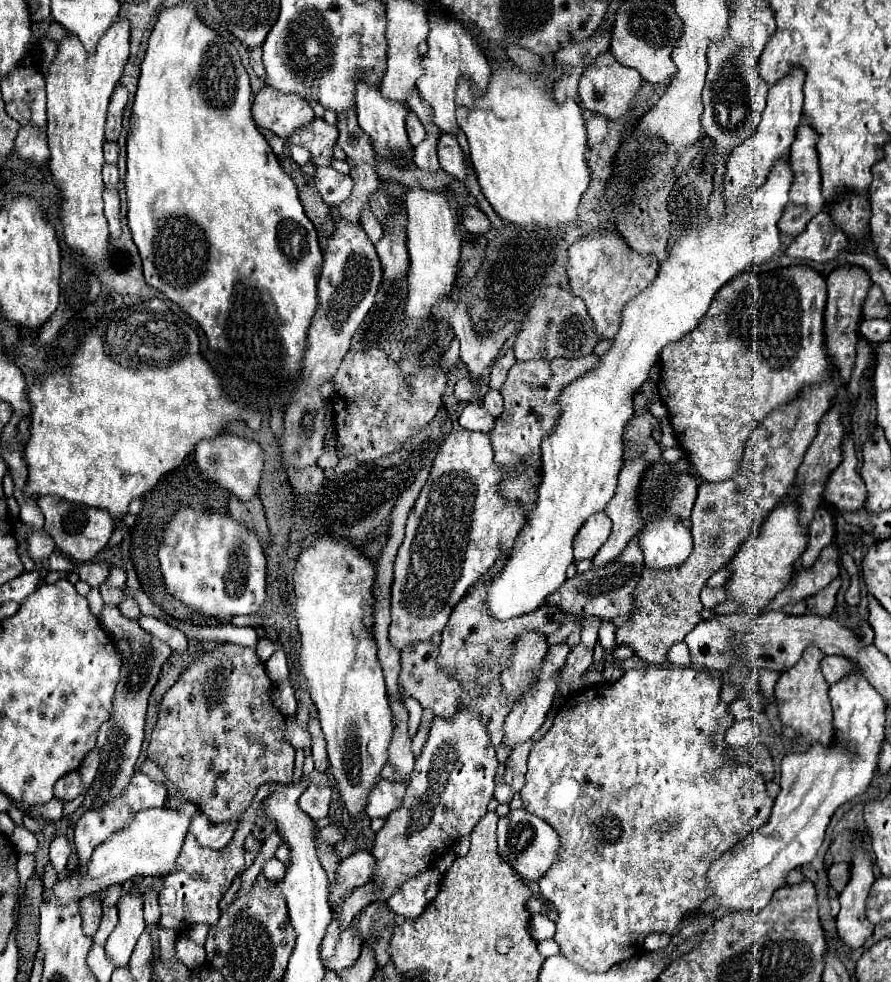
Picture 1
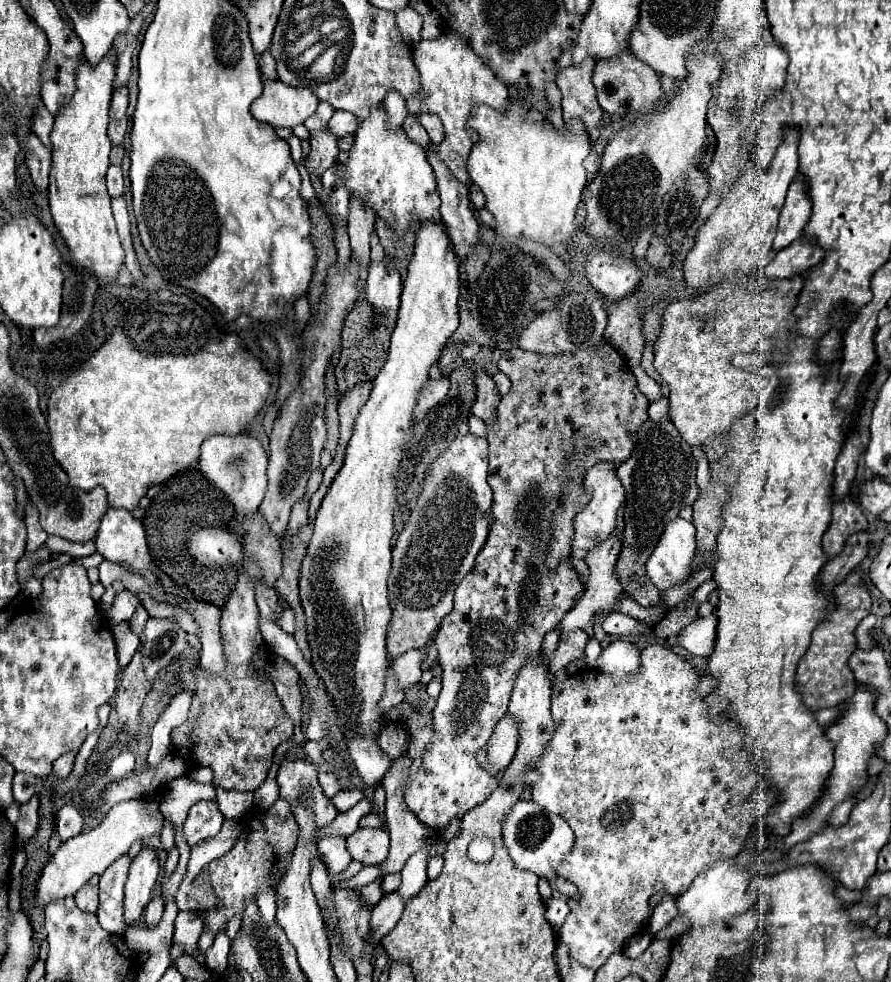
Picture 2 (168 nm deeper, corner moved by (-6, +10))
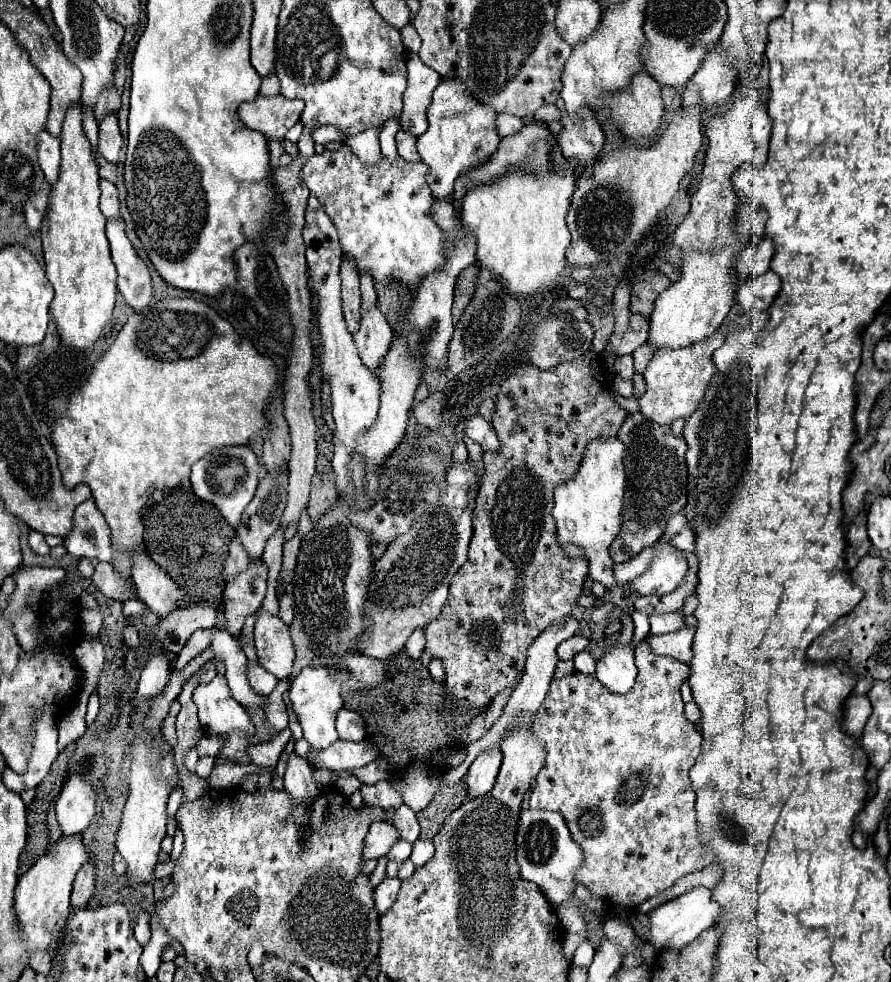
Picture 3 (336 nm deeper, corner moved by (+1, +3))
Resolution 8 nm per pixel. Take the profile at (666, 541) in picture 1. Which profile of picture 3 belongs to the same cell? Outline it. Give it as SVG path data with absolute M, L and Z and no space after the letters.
M660 540L660 548L656 552L654 562L642 576L634 578L630 586L642 596L668 594L676 590L680 584L684 584L686 572L688 572L686 558L678 550L674 550L668 540Z

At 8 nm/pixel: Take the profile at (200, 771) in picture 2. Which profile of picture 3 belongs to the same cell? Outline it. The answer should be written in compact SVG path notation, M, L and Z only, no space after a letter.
M202 756L202 758L198 760L198 764L196 764L196 774L198 774L200 778L208 778L210 772L212 772L212 768L214 768L214 762L216 762L214 756Z

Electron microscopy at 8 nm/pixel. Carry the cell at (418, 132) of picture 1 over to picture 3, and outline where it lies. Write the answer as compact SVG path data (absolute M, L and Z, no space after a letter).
M398 130L398 134L396 134L396 146L398 146L400 158L404 158L404 160L408 160L408 162L420 160L420 156L418 156L418 152L416 152L416 138L414 138L410 132Z

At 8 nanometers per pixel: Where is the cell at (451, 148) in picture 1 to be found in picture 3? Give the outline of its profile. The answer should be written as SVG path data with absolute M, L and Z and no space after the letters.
M410 54L406 70L408 70L408 86L404 92L404 110L400 116L400 128L414 136L422 136L428 128L426 110L430 106L432 92L442 78L438 72L434 72L434 68L428 68L418 54Z

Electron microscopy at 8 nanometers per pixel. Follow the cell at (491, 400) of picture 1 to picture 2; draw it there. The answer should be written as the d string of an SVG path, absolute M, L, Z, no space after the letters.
M481 367L475 371L475 383L477 383L477 401L471 411L473 411L473 415L477 415L479 419L489 423L495 417L495 409L499 405L501 395L497 393L493 379Z

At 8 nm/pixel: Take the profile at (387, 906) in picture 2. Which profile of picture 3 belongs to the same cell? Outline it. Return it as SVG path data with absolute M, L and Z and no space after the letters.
M398 876L396 878L384 878L378 888L374 890L374 900L376 900L376 910L378 914L384 914L386 908L390 908L398 896L398 890L400 890L400 880Z

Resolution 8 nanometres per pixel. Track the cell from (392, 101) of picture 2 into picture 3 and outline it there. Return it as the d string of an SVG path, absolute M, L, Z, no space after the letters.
M370 128L366 132L360 132L358 136L348 136L344 144L364 162L364 164L380 164L382 154L380 154L380 142L378 142L380 128Z

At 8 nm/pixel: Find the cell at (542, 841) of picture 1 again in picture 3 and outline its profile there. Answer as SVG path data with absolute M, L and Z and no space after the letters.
M522 810L516 834L516 860L524 880L536 882L552 906L566 902L576 888L576 870L582 864L582 850L574 844L570 830L558 812Z

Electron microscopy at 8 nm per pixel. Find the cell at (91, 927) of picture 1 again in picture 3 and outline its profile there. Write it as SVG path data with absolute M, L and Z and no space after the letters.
M88 862L78 870L78 874L74 878L72 906L86 908L88 900L92 898L92 892L94 892L94 866Z

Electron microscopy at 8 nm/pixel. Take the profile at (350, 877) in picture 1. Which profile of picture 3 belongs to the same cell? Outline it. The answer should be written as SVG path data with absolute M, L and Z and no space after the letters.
M382 820L382 822L372 822L366 840L364 840L364 860L370 858L380 858L384 854L388 854L388 850L392 848L392 844L398 840L398 830Z

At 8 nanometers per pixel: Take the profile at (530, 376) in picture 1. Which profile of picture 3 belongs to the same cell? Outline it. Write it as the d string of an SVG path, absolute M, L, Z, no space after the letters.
M586 352L578 360L560 364L550 370L540 370L530 364L520 366L500 388L492 426L500 440L498 452L484 452L486 474L476 498L472 514L474 536L468 550L468 560L454 574L448 600L438 616L426 628L426 652L440 658L446 670L446 694L452 702L454 716L472 718L500 690L514 684L524 670L526 650L534 638L572 614L588 574L584 558L568 558L558 546L556 522L552 516L554 488L570 480L578 468L584 448L600 436L616 436L628 412L616 402L610 392L604 358L596 352Z

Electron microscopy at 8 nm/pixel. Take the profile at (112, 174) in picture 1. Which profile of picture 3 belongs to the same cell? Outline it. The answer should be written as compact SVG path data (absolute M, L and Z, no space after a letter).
M100 180L100 210L104 214L106 220L116 220L120 218L120 200L118 200L118 190L112 182L108 180Z

